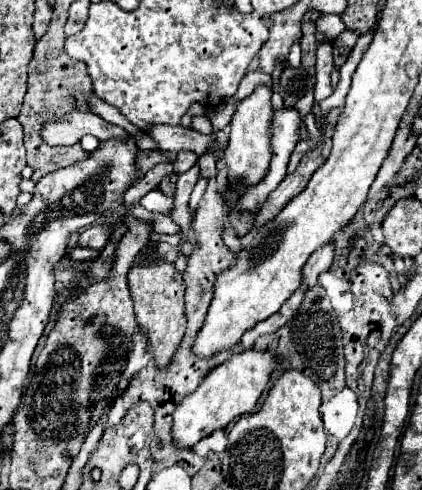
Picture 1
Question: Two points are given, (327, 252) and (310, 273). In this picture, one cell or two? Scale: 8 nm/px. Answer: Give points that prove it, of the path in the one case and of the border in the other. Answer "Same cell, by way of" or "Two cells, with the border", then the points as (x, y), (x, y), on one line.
Same cell, by way of (311, 273)

